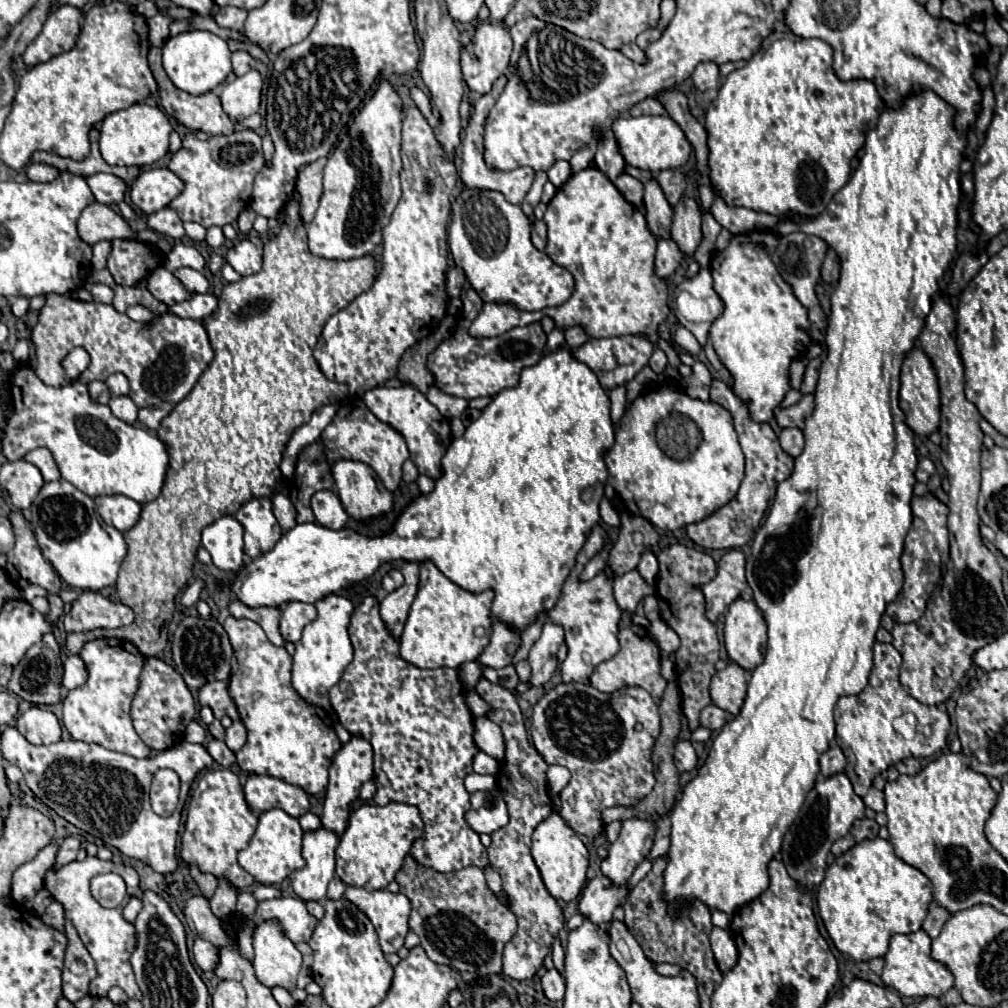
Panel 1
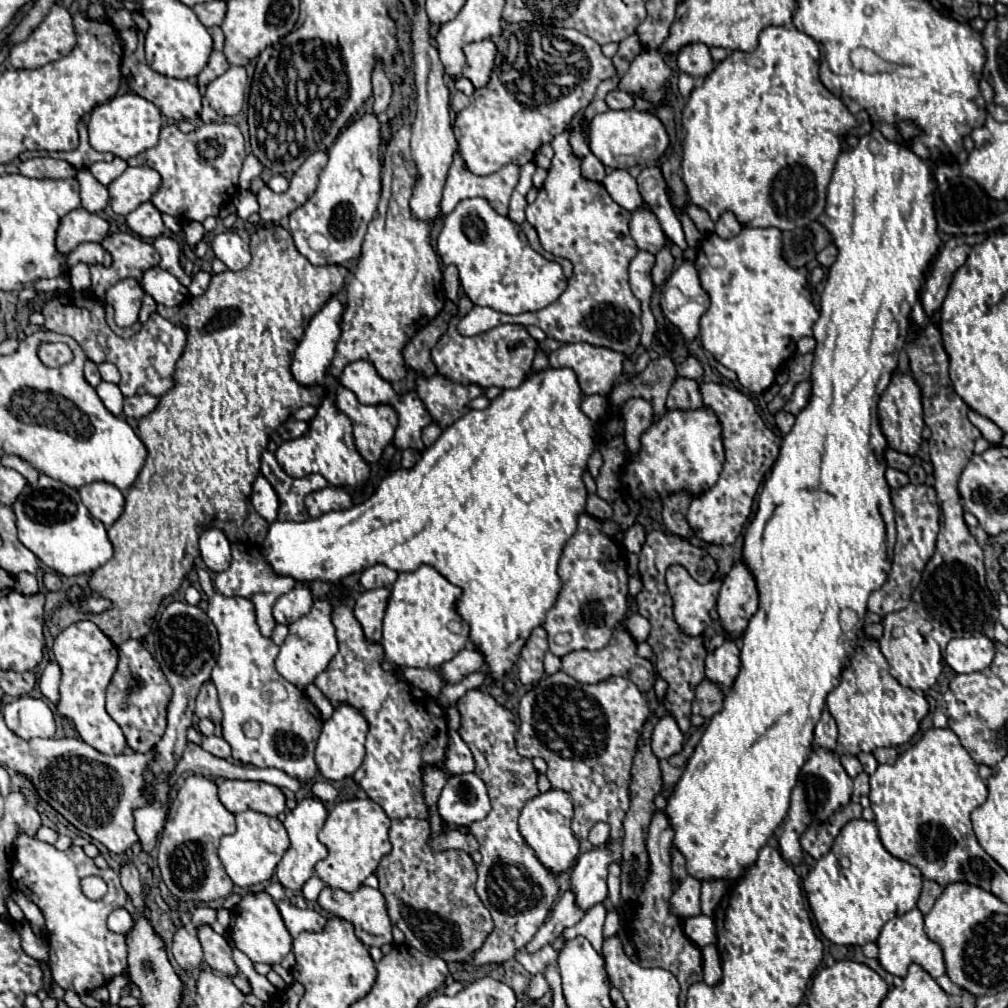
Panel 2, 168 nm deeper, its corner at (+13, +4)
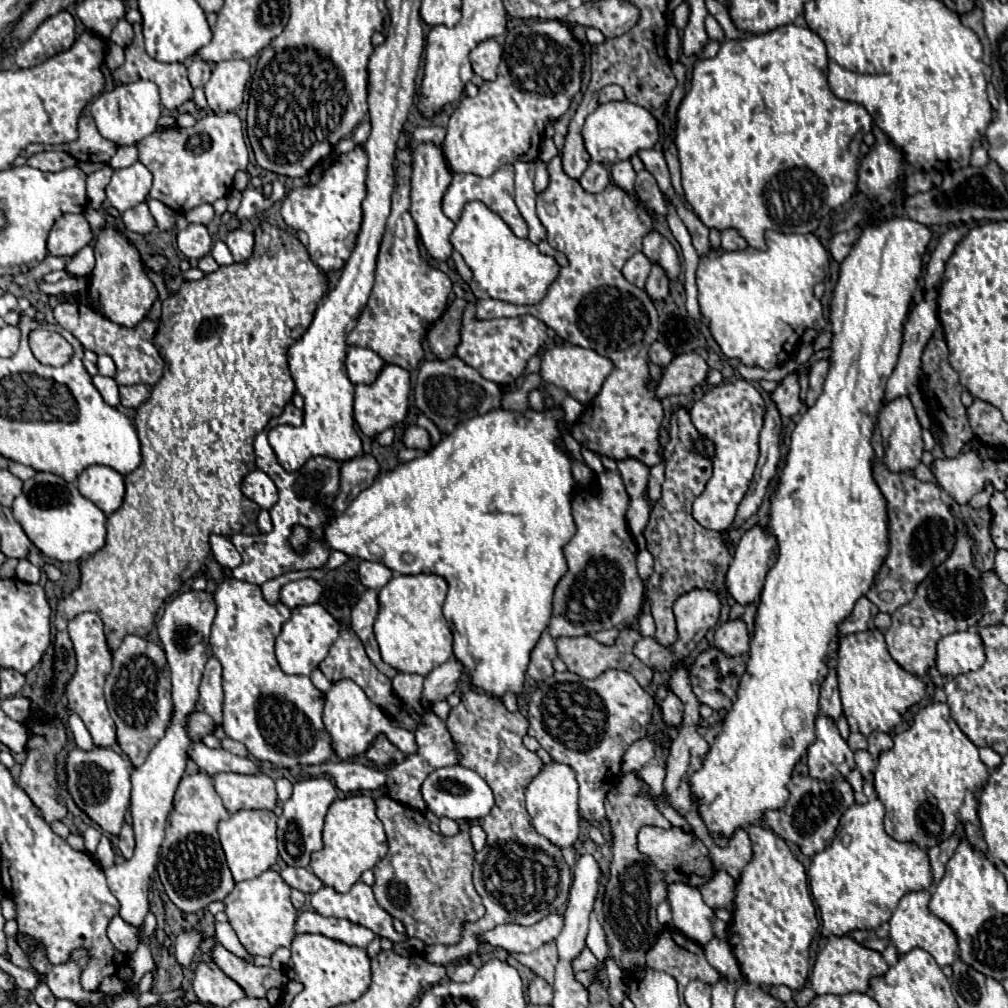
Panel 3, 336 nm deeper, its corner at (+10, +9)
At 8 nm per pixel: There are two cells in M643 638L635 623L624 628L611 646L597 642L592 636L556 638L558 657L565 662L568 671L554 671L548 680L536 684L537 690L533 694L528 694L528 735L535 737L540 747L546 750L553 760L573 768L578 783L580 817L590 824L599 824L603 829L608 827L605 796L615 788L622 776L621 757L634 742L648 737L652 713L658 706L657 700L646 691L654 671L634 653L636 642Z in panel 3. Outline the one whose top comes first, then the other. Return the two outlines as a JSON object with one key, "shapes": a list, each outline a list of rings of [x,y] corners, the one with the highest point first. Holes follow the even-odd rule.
{"shapes":[[[[633,623],[631,627],[626,627],[617,637],[617,640],[611,646],[601,644],[597,642],[592,636],[577,636],[568,637],[561,636],[556,638],[556,647],[558,651],[558,657],[565,662],[568,672],[578,674],[581,678],[592,679],[600,676],[605,670],[617,669],[629,672],[639,685],[646,689],[651,683],[654,675],[654,671],[641,662],[634,653],[634,647],[636,642],[639,642],[644,637],[639,631],[637,624]]],[[[617,669],[605,670],[600,676],[592,679],[581,678],[573,672],[554,671],[548,680],[536,684],[535,687],[537,690],[528,694],[528,735],[535,737],[540,747],[546,750],[553,760],[573,768],[578,783],[580,817],[590,824],[599,824],[601,828],[607,829],[605,796],[615,788],[622,776],[621,757],[625,750],[641,738],[648,737],[652,713],[658,706],[657,700],[643,689],[629,672]]]]}

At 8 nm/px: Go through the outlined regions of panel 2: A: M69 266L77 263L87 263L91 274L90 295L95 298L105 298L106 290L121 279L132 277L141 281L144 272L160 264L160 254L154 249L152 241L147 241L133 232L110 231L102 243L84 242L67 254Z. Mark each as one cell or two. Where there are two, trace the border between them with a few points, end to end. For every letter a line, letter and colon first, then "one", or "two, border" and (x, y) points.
A: two, border (101, 243), (110, 255), (111, 263), (108, 266), (89, 266)

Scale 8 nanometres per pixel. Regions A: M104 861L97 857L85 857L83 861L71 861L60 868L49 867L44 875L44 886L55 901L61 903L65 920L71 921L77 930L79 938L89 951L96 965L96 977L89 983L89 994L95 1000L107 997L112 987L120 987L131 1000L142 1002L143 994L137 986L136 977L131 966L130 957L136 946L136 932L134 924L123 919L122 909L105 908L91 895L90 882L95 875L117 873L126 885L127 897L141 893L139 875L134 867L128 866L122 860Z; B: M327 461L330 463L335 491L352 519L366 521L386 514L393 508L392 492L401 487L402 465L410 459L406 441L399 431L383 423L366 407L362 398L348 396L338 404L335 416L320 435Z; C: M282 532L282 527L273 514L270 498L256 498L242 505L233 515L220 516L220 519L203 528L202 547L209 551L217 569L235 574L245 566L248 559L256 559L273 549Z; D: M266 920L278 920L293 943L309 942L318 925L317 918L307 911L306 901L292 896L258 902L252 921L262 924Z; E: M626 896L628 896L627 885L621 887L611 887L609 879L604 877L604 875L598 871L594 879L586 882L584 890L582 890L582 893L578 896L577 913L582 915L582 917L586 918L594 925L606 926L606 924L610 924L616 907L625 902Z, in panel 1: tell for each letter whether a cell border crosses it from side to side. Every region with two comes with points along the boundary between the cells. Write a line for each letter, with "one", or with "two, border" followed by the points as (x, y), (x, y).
A: one
B: two, border (330, 464), (339, 458), (351, 458), (366, 462), (391, 492)
C: two, border (231, 516), (242, 527), (243, 552), (247, 559)
D: one
E: one

